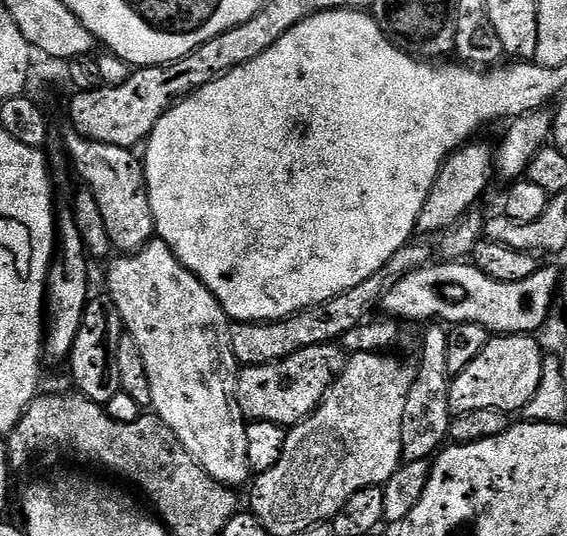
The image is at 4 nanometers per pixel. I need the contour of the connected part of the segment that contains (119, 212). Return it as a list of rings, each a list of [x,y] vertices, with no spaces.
[[[68,129],[66,133],[63,142],[67,145],[71,162],[83,181],[80,183],[93,192],[97,205],[101,207],[101,216],[105,219],[105,232],[109,232],[112,247],[124,255],[143,250],[147,243],[156,237],[156,232],[142,162],[133,156],[128,147],[101,144],[97,140],[81,136],[73,129]]]

